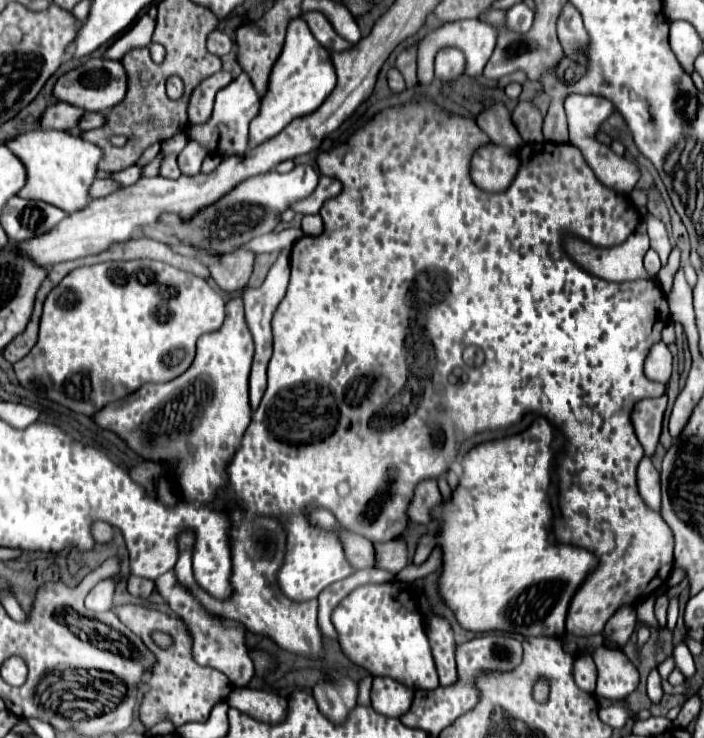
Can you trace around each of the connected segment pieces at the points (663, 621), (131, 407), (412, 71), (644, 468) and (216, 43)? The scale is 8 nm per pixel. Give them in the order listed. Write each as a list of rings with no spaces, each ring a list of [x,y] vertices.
[[[665,592],[656,594],[656,604],[654,604],[654,614],[656,614],[656,620],[660,626],[666,626],[667,624],[667,609],[669,605],[669,599]]]
[[[232,298],[226,302],[226,320],[220,330],[212,334],[204,334],[196,344],[196,358],[192,366],[178,378],[166,384],[144,384],[140,390],[132,392],[128,398],[120,402],[106,404],[102,410],[92,414],[92,420],[104,428],[120,436],[128,448],[150,462],[166,462],[176,460],[178,464],[178,488],[184,502],[212,504],[218,500],[218,490],[228,486],[226,468],[230,466],[236,446],[252,420],[252,410],[248,406],[248,376],[250,364],[254,356],[254,342],[244,318],[242,298]]]
[[[416,46],[400,52],[398,58],[396,58],[396,62],[394,62],[394,66],[404,76],[406,86],[414,88],[416,86]]]
[[[644,456],[638,466],[638,490],[652,510],[660,510],[660,472],[652,466],[648,456]]]
[[[212,30],[212,34],[208,36],[208,42],[206,42],[206,48],[212,54],[228,54],[232,50],[232,40],[226,34],[222,34],[220,30]]]

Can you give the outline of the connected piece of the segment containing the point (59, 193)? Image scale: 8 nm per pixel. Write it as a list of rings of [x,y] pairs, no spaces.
[[[58,130],[22,132],[16,138],[4,142],[4,146],[8,146],[28,170],[28,182],[20,190],[20,198],[32,198],[54,204],[66,214],[82,210],[88,204],[88,188],[94,180],[96,164],[102,158],[102,150],[98,146],[92,146],[90,142],[78,136],[70,136]]]

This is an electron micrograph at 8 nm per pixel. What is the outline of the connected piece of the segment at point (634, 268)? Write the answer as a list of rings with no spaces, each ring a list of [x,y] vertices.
[[[634,232],[632,236],[628,236],[628,240],[624,244],[612,246],[612,248],[596,248],[590,242],[584,242],[582,238],[576,238],[574,234],[566,234],[566,240],[564,240],[564,252],[582,270],[586,270],[588,274],[598,276],[602,280],[608,280],[608,282],[628,282],[628,280],[642,280],[642,278],[646,280],[646,278],[650,278],[648,272],[642,266],[642,258],[644,258],[648,248],[650,248],[648,234],[640,234],[640,232]]]

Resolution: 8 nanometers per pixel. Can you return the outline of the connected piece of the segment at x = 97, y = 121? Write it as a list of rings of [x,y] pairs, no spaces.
[[[86,112],[84,118],[80,118],[78,128],[82,130],[92,130],[92,128],[100,128],[104,124],[104,116],[100,112]]]

